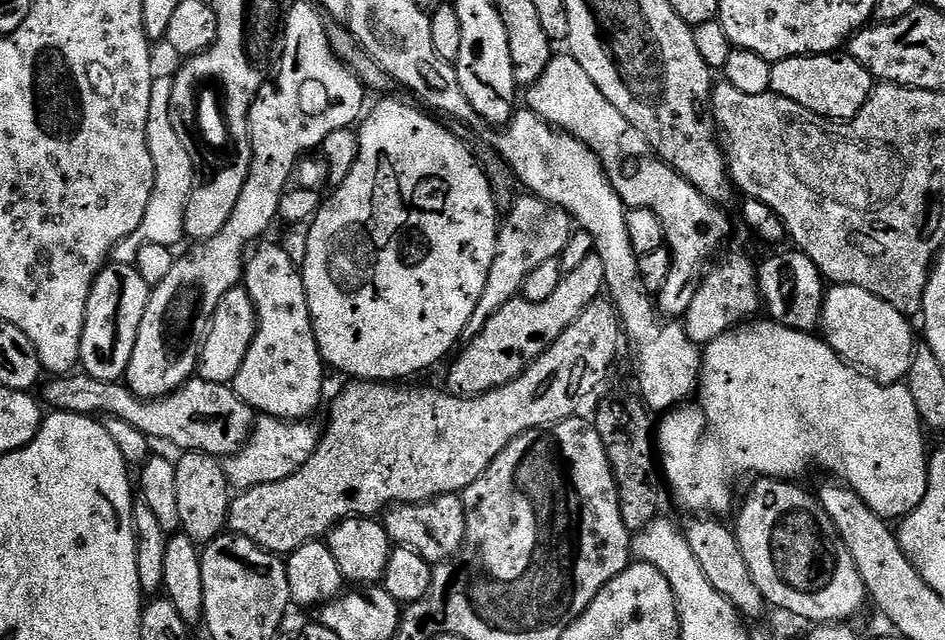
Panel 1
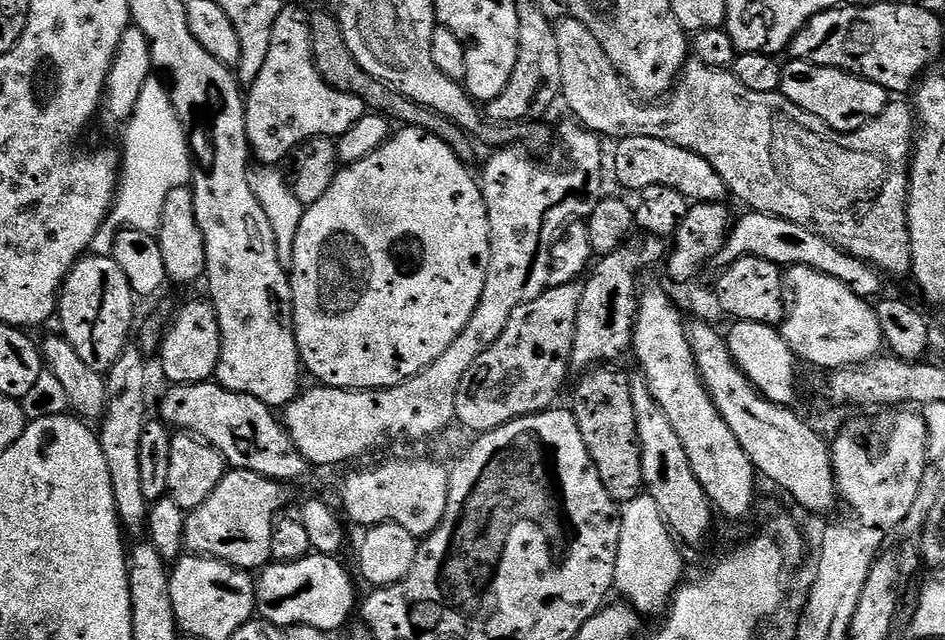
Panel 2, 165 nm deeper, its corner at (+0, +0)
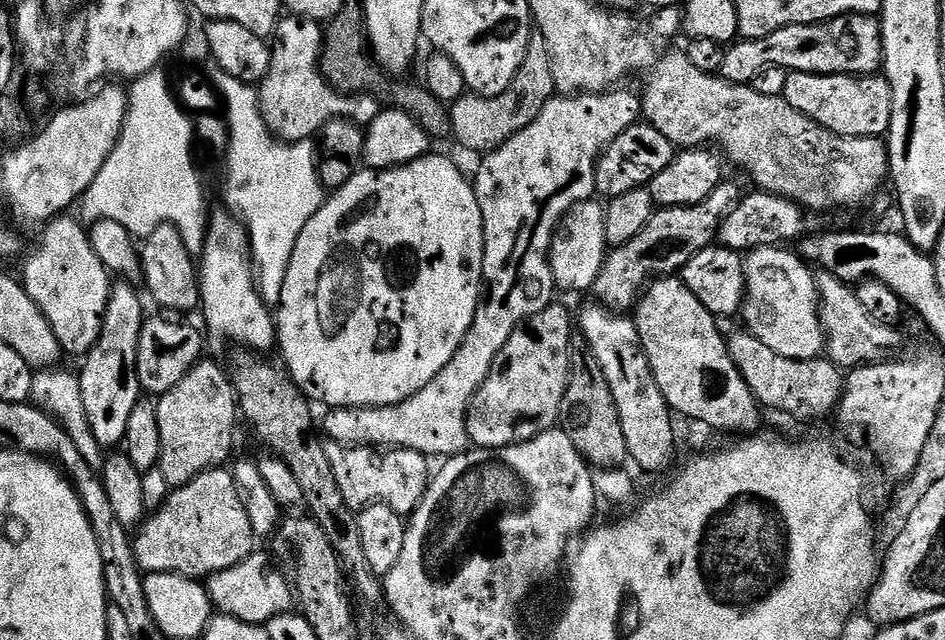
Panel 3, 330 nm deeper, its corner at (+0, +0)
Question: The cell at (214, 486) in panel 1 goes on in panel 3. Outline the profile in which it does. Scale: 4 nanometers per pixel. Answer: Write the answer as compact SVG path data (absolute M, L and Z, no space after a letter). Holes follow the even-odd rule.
M201 358L188 371L186 378L178 382L178 386L156 400L158 434L162 438L158 467L172 490L188 484L211 468L225 467L233 459L238 397L229 373L224 373L214 361L208 359Z

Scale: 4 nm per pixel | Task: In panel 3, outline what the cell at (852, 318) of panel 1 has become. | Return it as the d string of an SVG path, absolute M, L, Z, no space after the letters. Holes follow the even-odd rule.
M784 246L774 248L753 248L744 262L746 290L744 291L744 316L747 330L770 346L775 353L796 360L810 360L825 351L824 327L820 321L820 292L816 288L813 269L795 251Z

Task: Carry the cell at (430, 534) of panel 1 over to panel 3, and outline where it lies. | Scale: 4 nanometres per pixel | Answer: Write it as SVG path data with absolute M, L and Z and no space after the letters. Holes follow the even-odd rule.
M325 439L323 443L326 458L330 458L330 466L334 470L334 478L342 489L342 498L346 498L346 506L353 510L382 503L390 506L390 510L394 510L400 516L407 517L417 508L420 499L428 491L430 460L423 452L415 452L409 448L391 450L357 448L330 439Z

